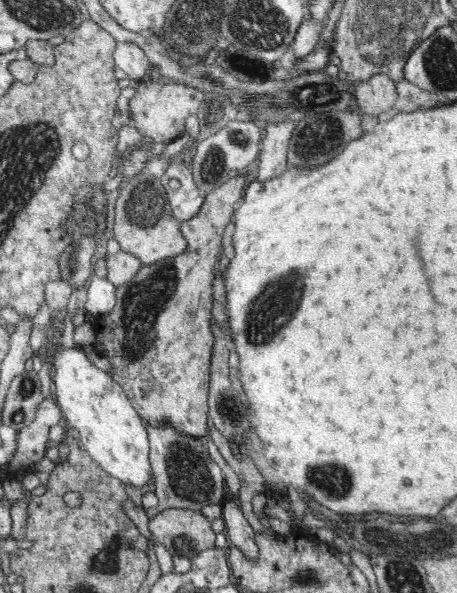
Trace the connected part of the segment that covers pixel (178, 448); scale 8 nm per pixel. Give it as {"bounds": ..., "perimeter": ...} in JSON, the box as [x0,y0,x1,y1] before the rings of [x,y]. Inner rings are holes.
{"bounds":[145,423,227,518],"perimeter":[[[146,423],[146,431],[150,446],[148,457],[151,471],[155,476],[154,492],[158,498],[158,504],[155,507],[145,509],[146,515],[151,518],[168,508],[192,508],[196,512],[201,512],[202,508],[209,503],[215,503],[221,507],[227,493],[225,477],[222,469],[210,456],[204,439],[194,438],[194,436],[174,437],[174,435],[184,435],[184,432],[176,431],[170,423],[164,427],[151,427]]]}

